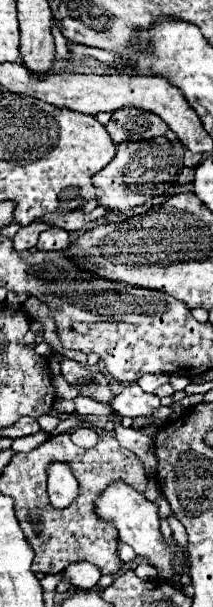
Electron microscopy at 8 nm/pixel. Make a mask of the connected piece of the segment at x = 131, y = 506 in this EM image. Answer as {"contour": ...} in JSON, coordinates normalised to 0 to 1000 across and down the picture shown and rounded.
{"contour":[[[531,794],[502,801],[502,807],[484,807],[455,824],[446,824],[446,847],[512,860],[540,863],[540,870],[559,873],[559,890],[606,896],[643,913],[662,913],[671,919],[709,923],[728,929],[728,936],[746,939],[756,952],[784,952],[784,946],[812,946],[812,923],[822,913],[812,906],[784,900],[784,893],[756,883],[746,873],[746,847],[737,847],[737,834],[718,827],[700,827],[671,811],[643,811],[634,804],[596,801],[587,794]]]}

